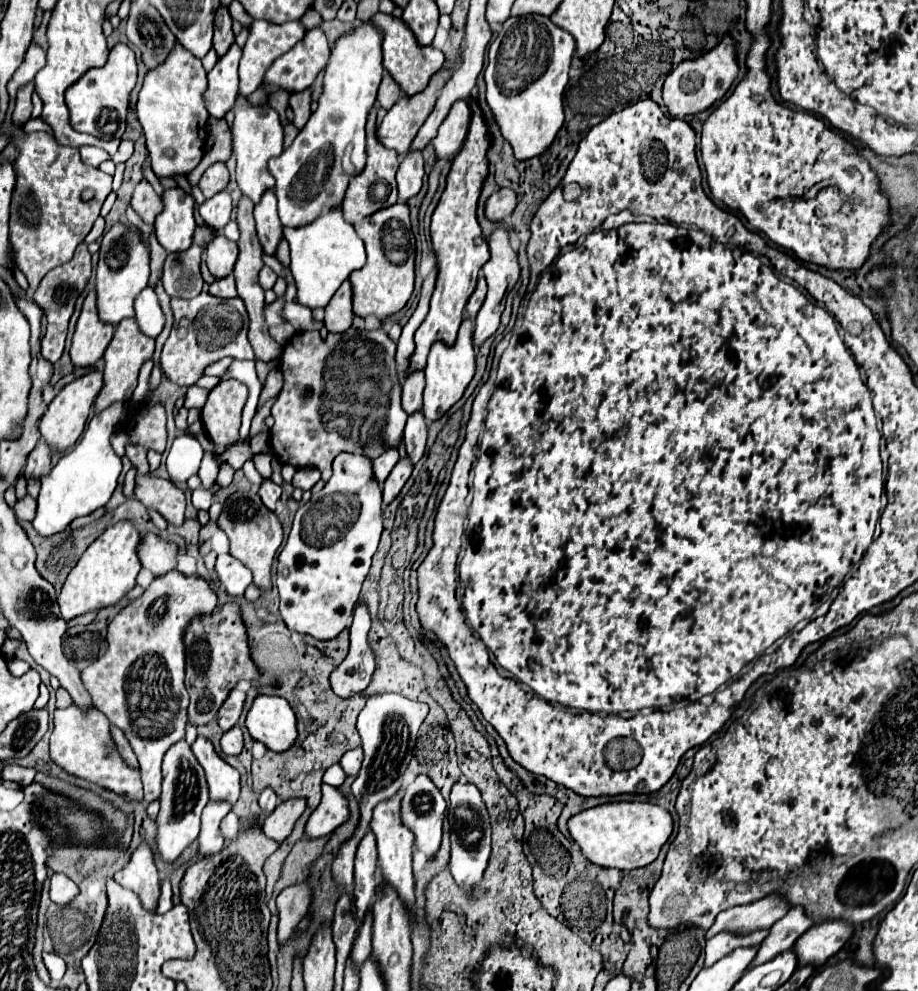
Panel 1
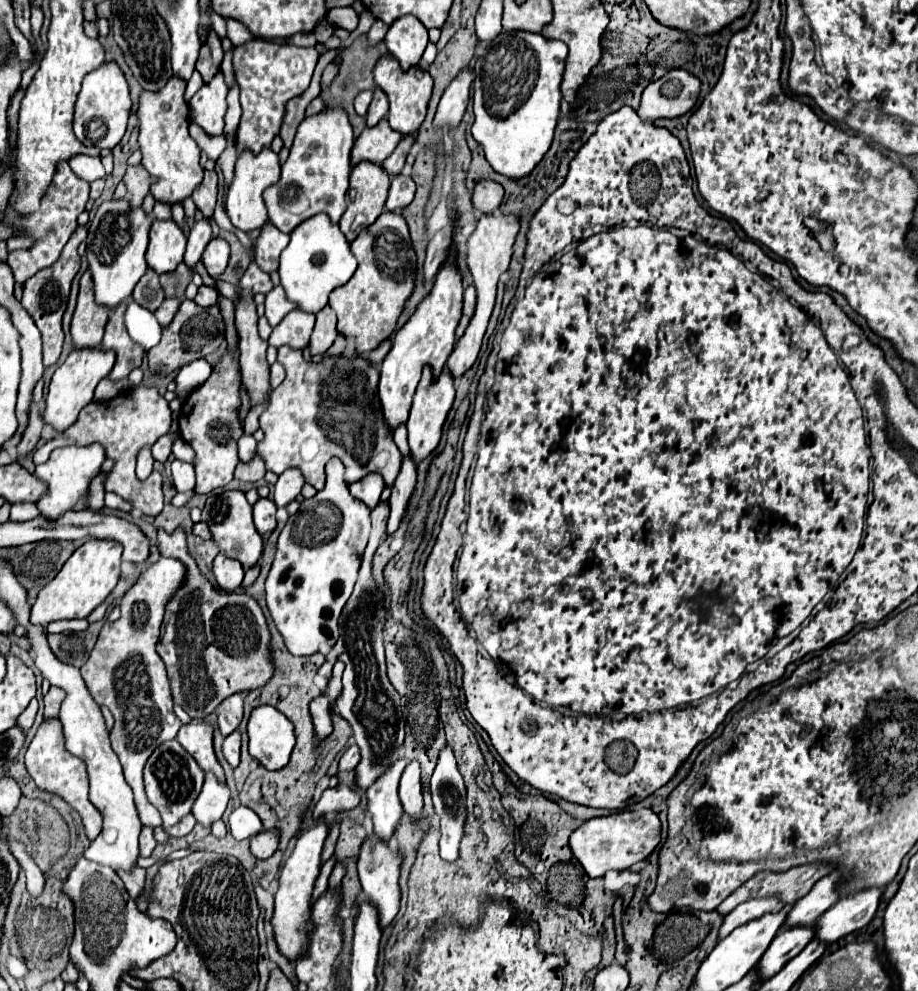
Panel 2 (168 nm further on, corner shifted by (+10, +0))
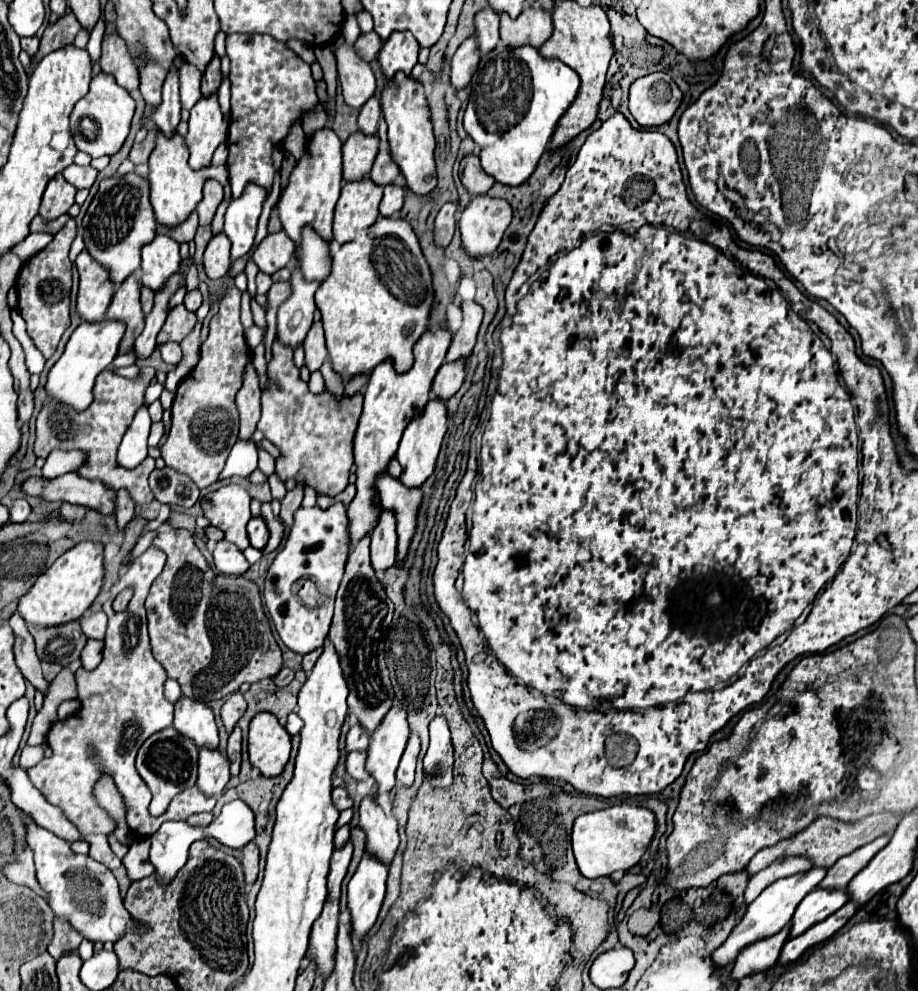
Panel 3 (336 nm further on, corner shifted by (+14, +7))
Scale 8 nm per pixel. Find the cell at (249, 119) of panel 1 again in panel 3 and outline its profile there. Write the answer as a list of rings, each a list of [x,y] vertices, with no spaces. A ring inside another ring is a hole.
[[[250,182],[246,184],[240,198],[234,198],[224,214],[224,234],[232,242],[232,258],[240,258],[250,252],[258,218],[262,214],[262,206],[268,198],[268,190]]]

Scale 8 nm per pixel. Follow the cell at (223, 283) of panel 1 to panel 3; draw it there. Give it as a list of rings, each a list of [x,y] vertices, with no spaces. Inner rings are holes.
[[[190,290],[190,292],[186,294],[186,298],[184,298],[184,306],[186,306],[188,310],[196,312],[196,310],[200,308],[200,304],[202,304],[202,294],[200,294],[200,290]]]

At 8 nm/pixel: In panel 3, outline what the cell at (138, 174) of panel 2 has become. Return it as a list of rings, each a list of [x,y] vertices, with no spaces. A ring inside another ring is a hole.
[[[156,128],[156,130],[150,130],[148,136],[144,138],[144,142],[134,144],[132,150],[130,150],[128,160],[132,160],[134,164],[146,164],[150,152],[152,152],[152,148],[154,148],[154,136],[156,136],[156,132],[158,132],[158,128]]]

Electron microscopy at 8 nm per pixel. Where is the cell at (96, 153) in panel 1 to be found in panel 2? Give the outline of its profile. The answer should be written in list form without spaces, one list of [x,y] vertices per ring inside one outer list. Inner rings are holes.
[[[76,155],[74,159],[70,159],[70,167],[72,167],[72,171],[74,171],[80,179],[84,179],[84,181],[88,181],[88,183],[106,177],[104,167],[102,167],[102,163],[100,163],[100,157]]]

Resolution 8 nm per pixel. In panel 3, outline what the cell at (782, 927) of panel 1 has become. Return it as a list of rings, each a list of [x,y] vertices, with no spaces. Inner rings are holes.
[[[884,834],[880,838],[876,838],[874,842],[854,850],[848,856],[842,856],[840,860],[836,860],[834,866],[828,868],[826,872],[826,880],[822,880],[822,884],[818,888],[846,888],[846,884],[876,856],[876,852],[880,852],[886,844],[890,842],[890,834]]]

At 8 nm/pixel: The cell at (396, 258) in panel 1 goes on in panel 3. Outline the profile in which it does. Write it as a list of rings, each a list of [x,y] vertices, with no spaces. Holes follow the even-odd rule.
[[[380,216],[370,228],[366,228],[366,232],[360,232],[356,240],[346,242],[334,250],[332,272],[328,280],[322,282],[316,290],[316,306],[322,314],[328,358],[334,370],[342,376],[354,376],[362,372],[370,374],[372,368],[388,356],[394,358],[398,372],[408,370],[412,366],[412,346],[428,328],[426,318],[432,306],[432,298],[434,292],[430,270],[414,230],[402,218]]]

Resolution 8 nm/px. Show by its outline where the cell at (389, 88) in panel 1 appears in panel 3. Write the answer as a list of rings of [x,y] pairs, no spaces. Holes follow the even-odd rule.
[[[372,96],[364,108],[360,110],[360,116],[358,116],[358,126],[362,132],[368,132],[368,134],[376,134],[376,124],[378,124],[378,118],[380,118],[380,100],[378,96]]]

